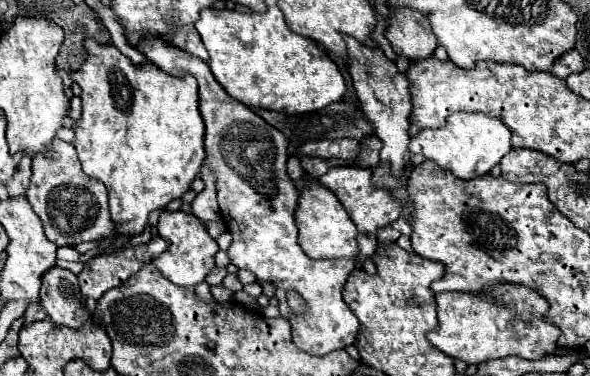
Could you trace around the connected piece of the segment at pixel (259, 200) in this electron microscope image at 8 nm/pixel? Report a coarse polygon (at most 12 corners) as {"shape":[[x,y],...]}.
{"shape":[[146,39],[168,75],[198,81],[230,263],[308,305],[308,353],[354,343],[342,291],[354,259],[298,245],[288,139],[210,67]]}

